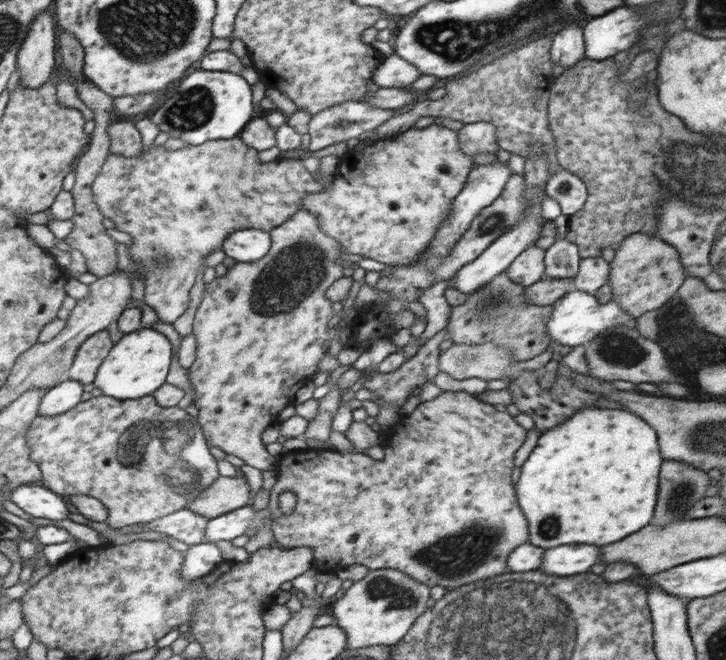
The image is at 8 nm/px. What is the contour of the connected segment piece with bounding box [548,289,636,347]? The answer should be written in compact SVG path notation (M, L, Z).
M577 289L573 292L567 291L565 295L556 300L552 307L553 314L549 316L548 334L555 340L555 343L565 346L583 345L583 342L596 338L601 331L609 330L609 327L619 324L636 326L636 320L629 317L615 300L610 299L605 304L601 304L593 298L593 295Z

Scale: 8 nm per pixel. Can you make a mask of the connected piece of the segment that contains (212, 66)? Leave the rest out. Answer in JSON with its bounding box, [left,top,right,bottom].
[199,50,261,84]

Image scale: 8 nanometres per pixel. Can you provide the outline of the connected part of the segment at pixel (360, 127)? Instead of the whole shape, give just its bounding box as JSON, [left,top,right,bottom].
[309,100,391,148]

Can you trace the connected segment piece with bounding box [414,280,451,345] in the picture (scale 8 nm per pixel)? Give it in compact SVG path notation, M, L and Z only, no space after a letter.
M440 280L428 288L427 291L420 293L420 302L425 310L426 326L419 338L414 338L415 343L423 344L429 337L432 337L436 332L439 332L447 324L451 305L445 301L443 291L451 286L451 281Z

